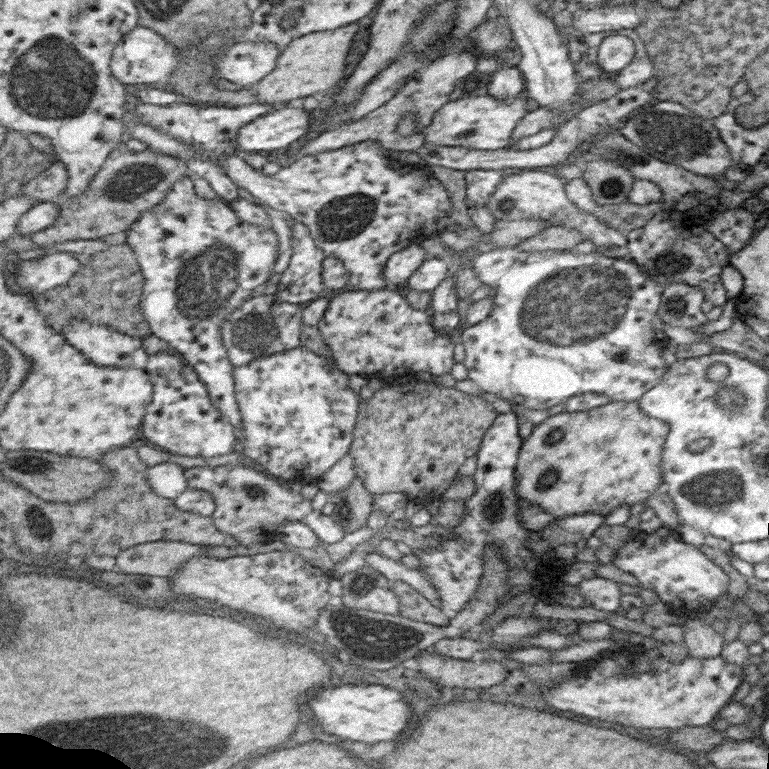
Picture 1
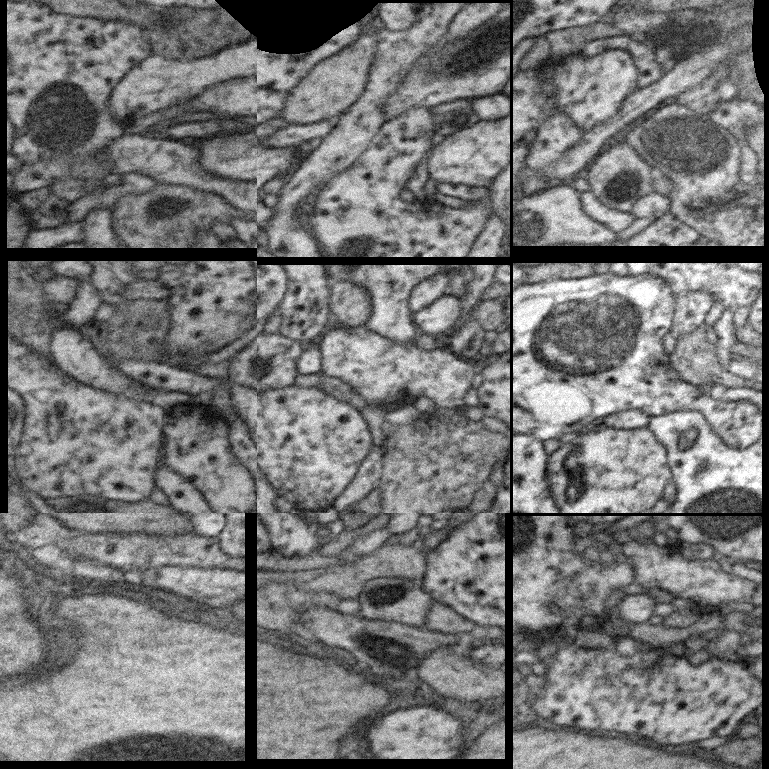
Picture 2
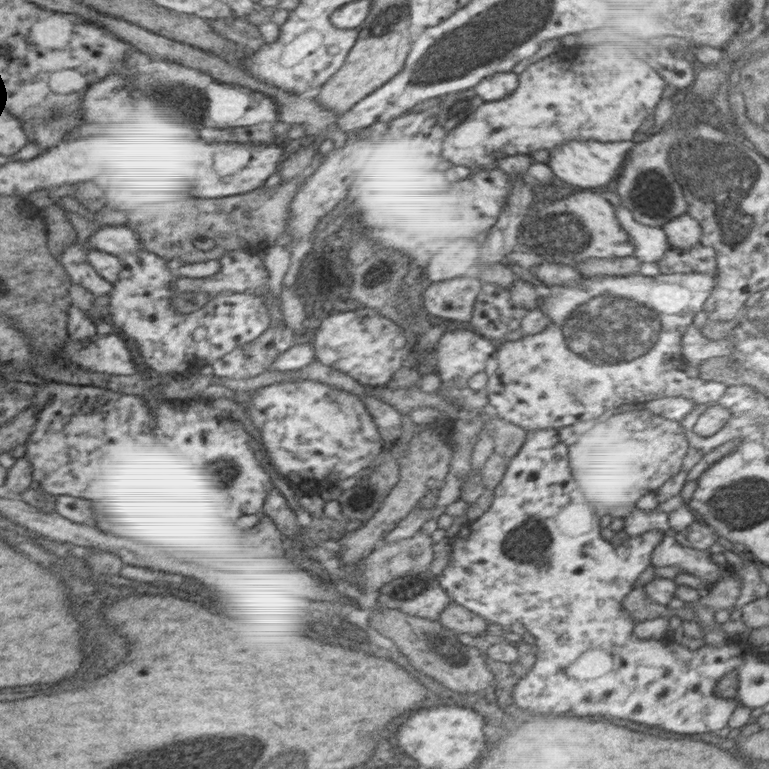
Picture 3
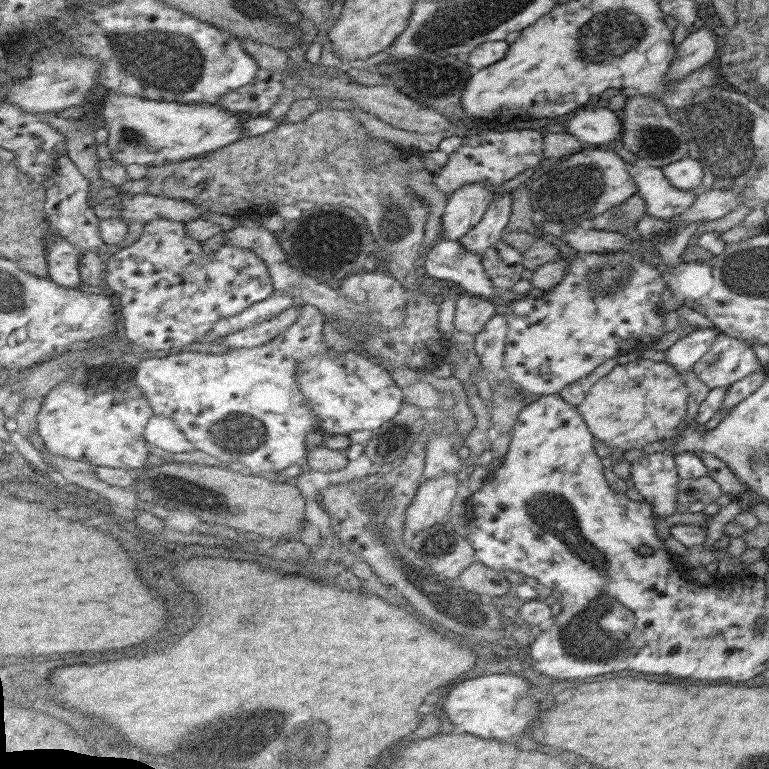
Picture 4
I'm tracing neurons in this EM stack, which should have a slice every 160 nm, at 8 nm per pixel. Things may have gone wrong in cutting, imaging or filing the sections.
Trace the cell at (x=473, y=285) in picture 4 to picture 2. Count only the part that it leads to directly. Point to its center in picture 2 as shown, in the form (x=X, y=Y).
(x=438, y=318)

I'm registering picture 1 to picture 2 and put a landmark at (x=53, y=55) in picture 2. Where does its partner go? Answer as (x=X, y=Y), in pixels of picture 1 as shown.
(x=48, y=13)

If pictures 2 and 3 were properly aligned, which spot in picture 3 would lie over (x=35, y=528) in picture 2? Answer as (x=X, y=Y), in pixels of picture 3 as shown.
(x=47, y=534)

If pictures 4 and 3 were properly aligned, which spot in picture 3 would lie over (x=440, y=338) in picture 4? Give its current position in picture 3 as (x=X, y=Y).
(x=436, y=377)

